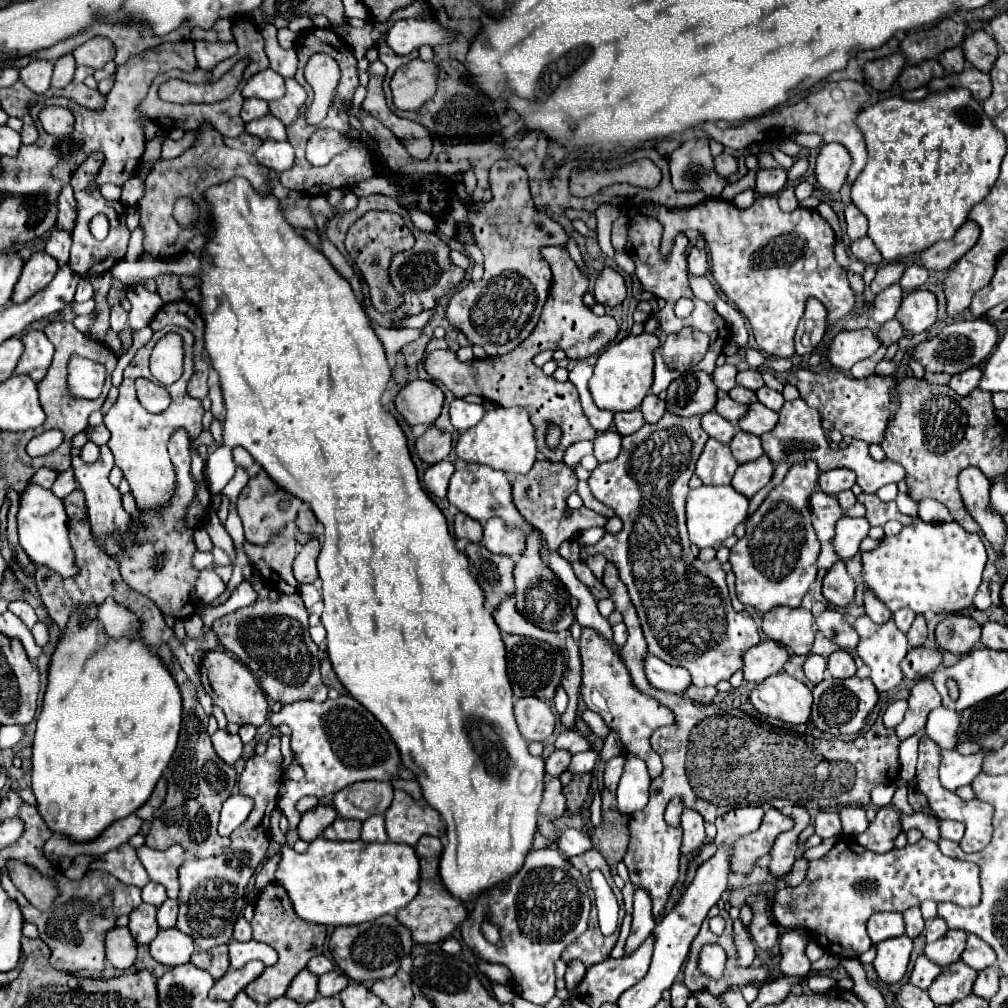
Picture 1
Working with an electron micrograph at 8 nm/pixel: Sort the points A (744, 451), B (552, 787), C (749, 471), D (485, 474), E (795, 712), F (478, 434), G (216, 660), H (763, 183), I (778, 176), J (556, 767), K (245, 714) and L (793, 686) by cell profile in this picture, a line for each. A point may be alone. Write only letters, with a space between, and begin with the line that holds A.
A
B
C
D
E L
F
G K
H I
J

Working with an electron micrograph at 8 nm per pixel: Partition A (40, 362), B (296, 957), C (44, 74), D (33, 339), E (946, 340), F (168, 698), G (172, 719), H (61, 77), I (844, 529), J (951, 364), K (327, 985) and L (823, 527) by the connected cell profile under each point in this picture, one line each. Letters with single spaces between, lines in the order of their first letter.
A D
B
C
E J
F G
H
I
K
L

